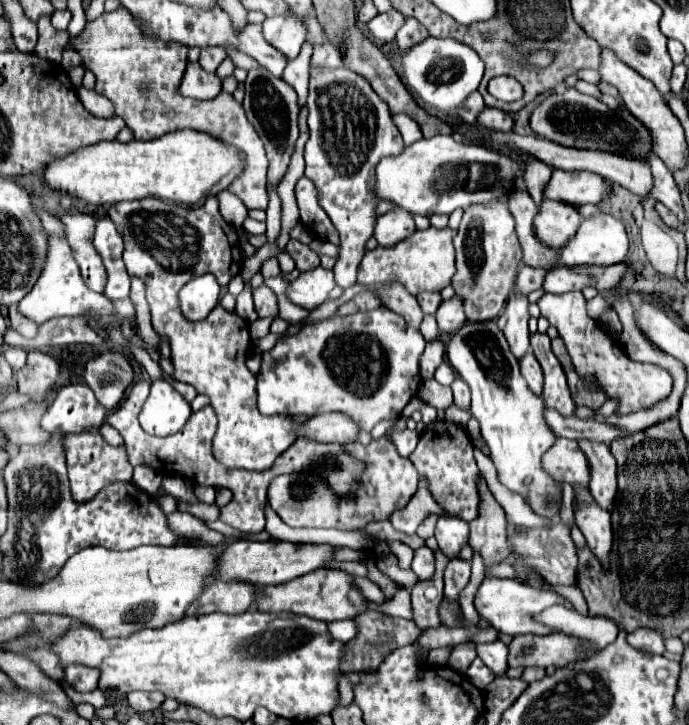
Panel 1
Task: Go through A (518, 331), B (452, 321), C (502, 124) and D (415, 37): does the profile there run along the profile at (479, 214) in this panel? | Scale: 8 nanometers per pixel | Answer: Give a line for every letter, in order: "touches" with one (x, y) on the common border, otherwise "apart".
A: touches (504, 306)
B: touches (463, 305)
C: apart
D: apart

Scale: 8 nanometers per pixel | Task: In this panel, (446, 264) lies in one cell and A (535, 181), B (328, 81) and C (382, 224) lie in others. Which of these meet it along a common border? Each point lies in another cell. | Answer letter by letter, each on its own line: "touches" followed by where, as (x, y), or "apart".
A: apart
B: touches (359, 266)
C: touches (399, 242)

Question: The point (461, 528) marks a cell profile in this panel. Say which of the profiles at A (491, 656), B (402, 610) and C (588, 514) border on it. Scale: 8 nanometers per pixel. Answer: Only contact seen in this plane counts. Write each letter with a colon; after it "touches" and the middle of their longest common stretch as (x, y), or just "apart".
A: apart
B: apart
C: apart

